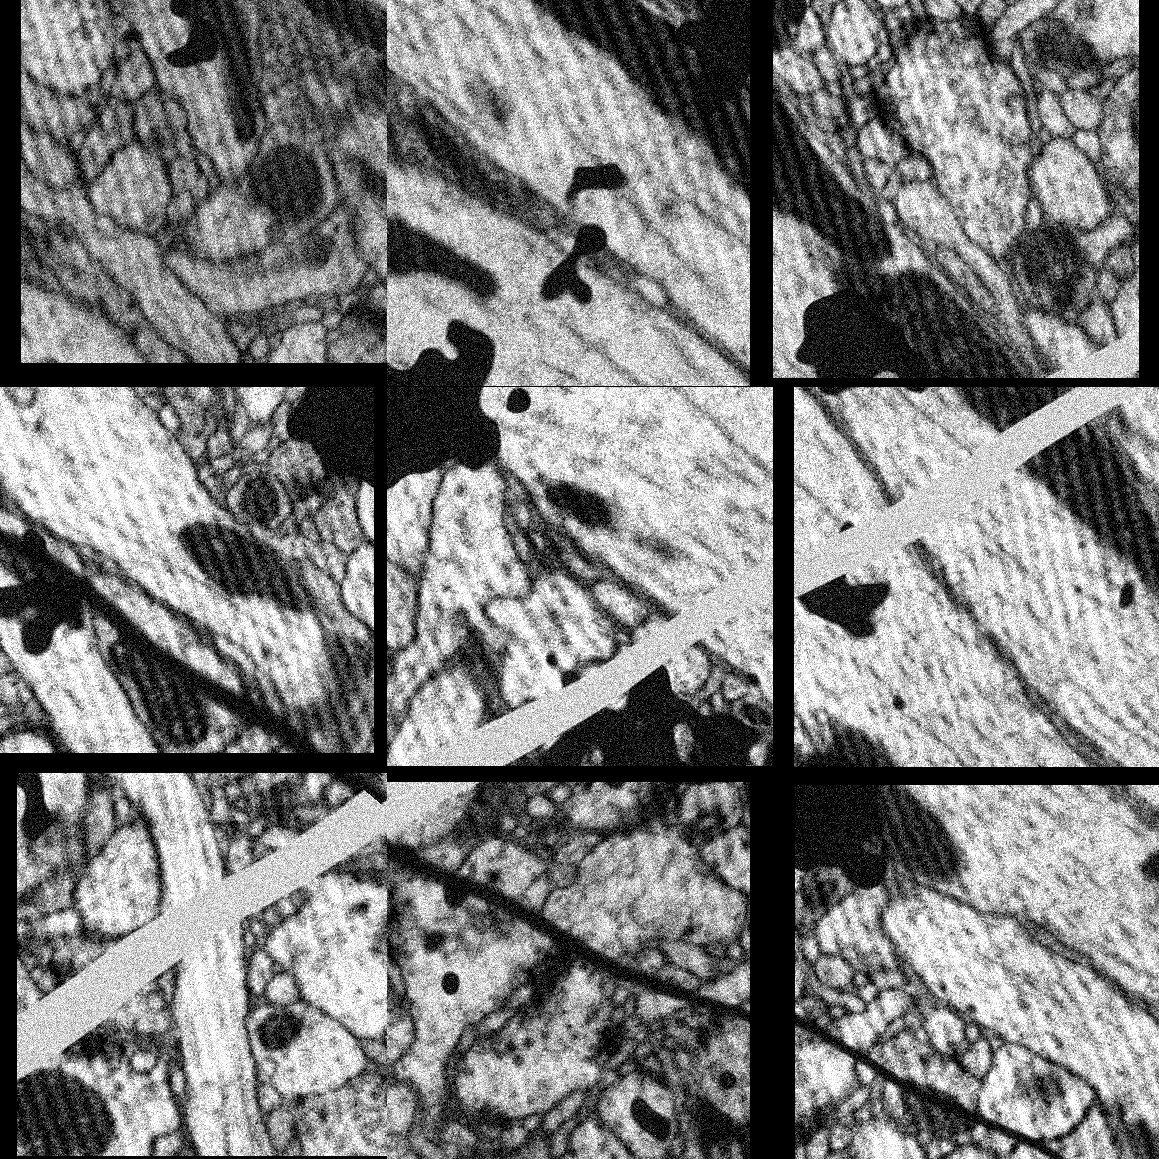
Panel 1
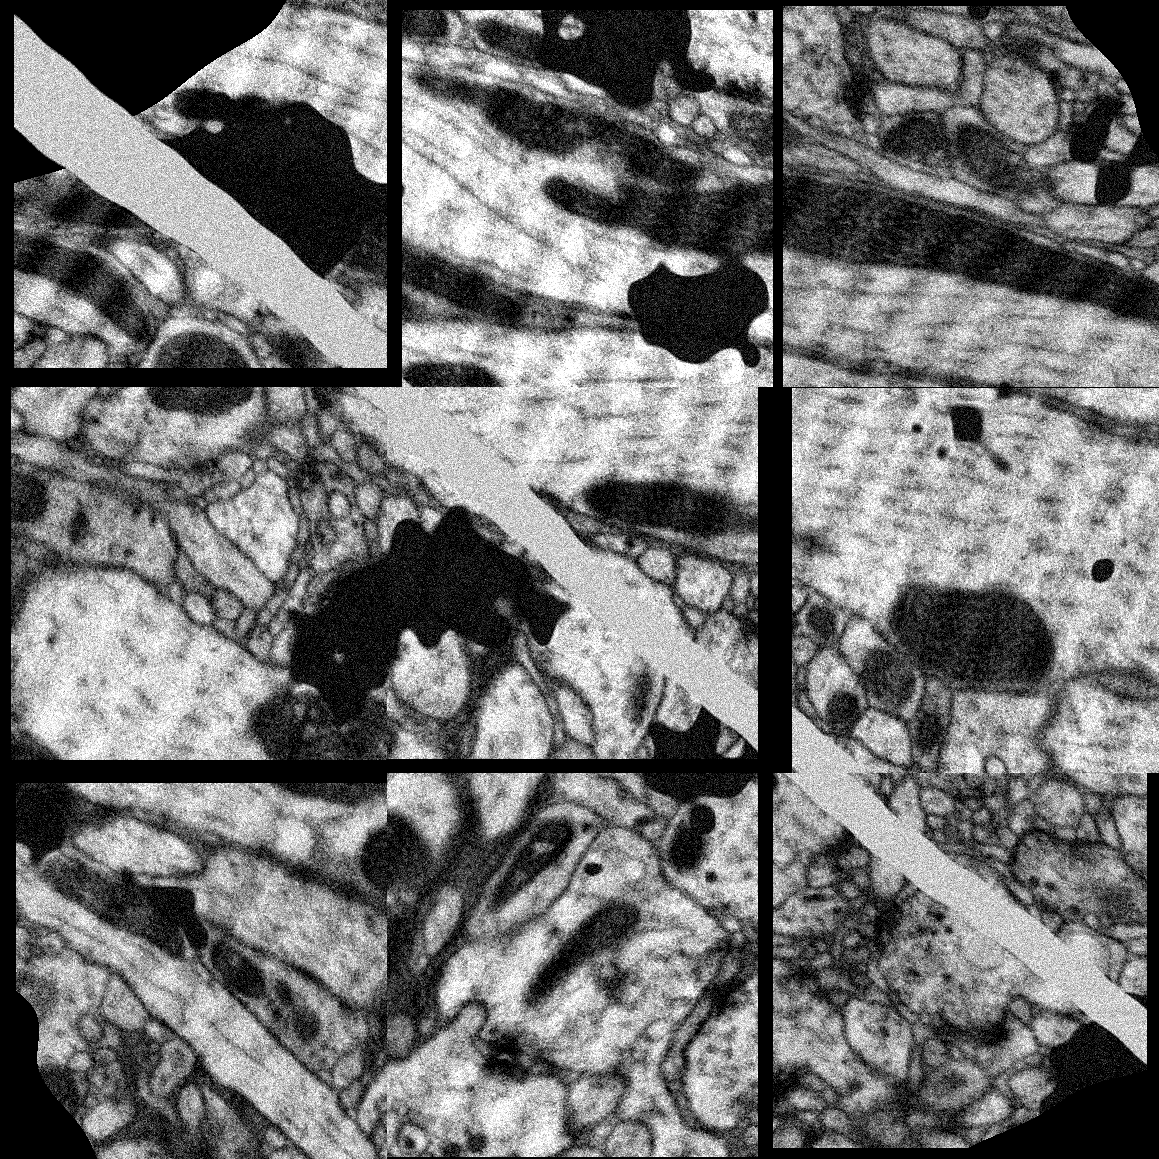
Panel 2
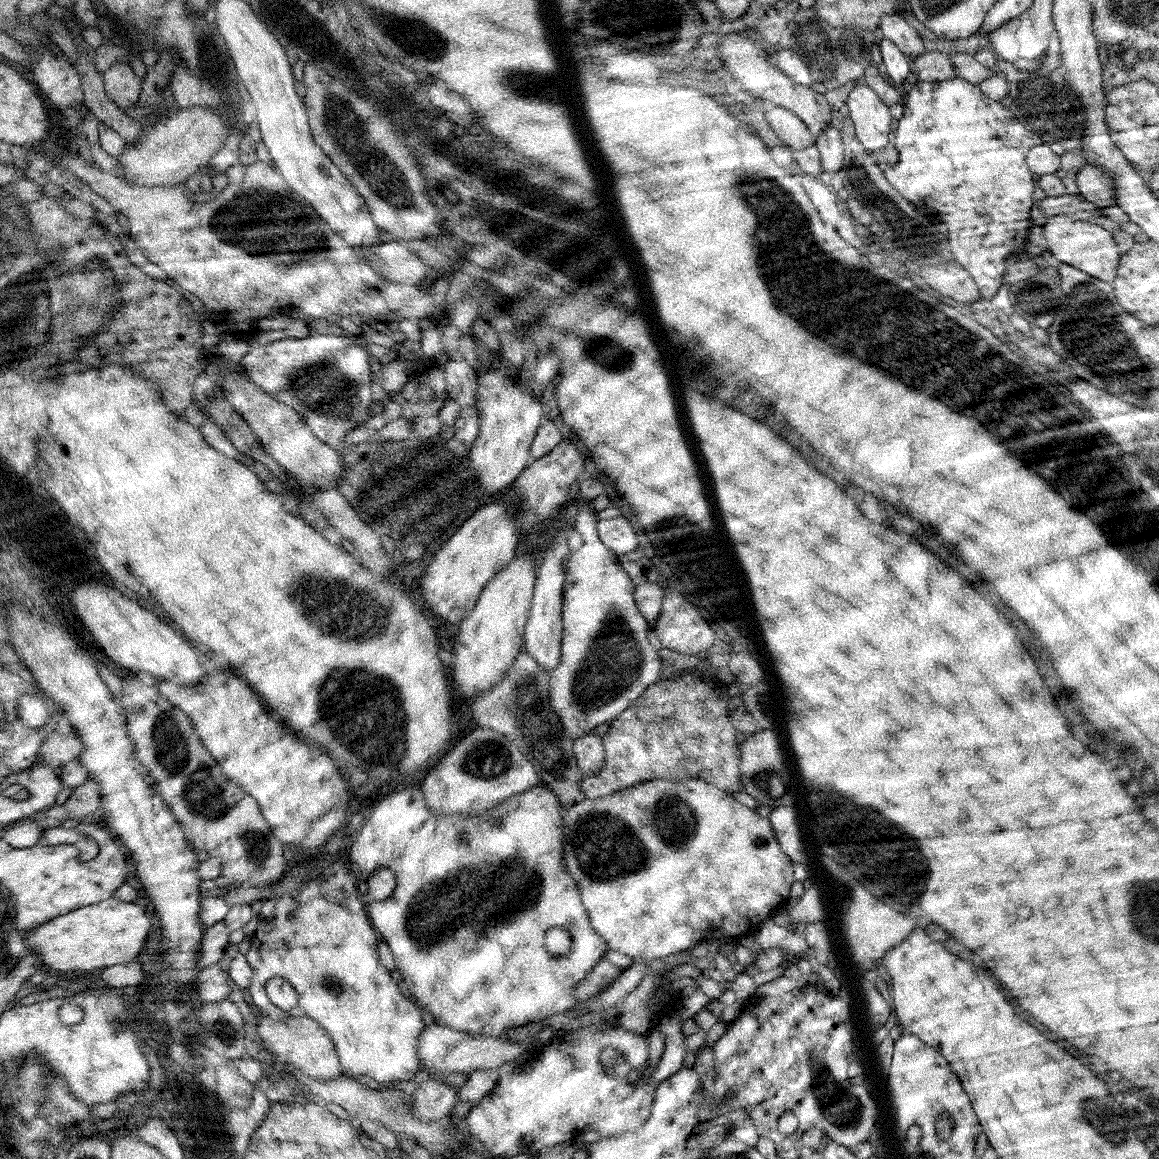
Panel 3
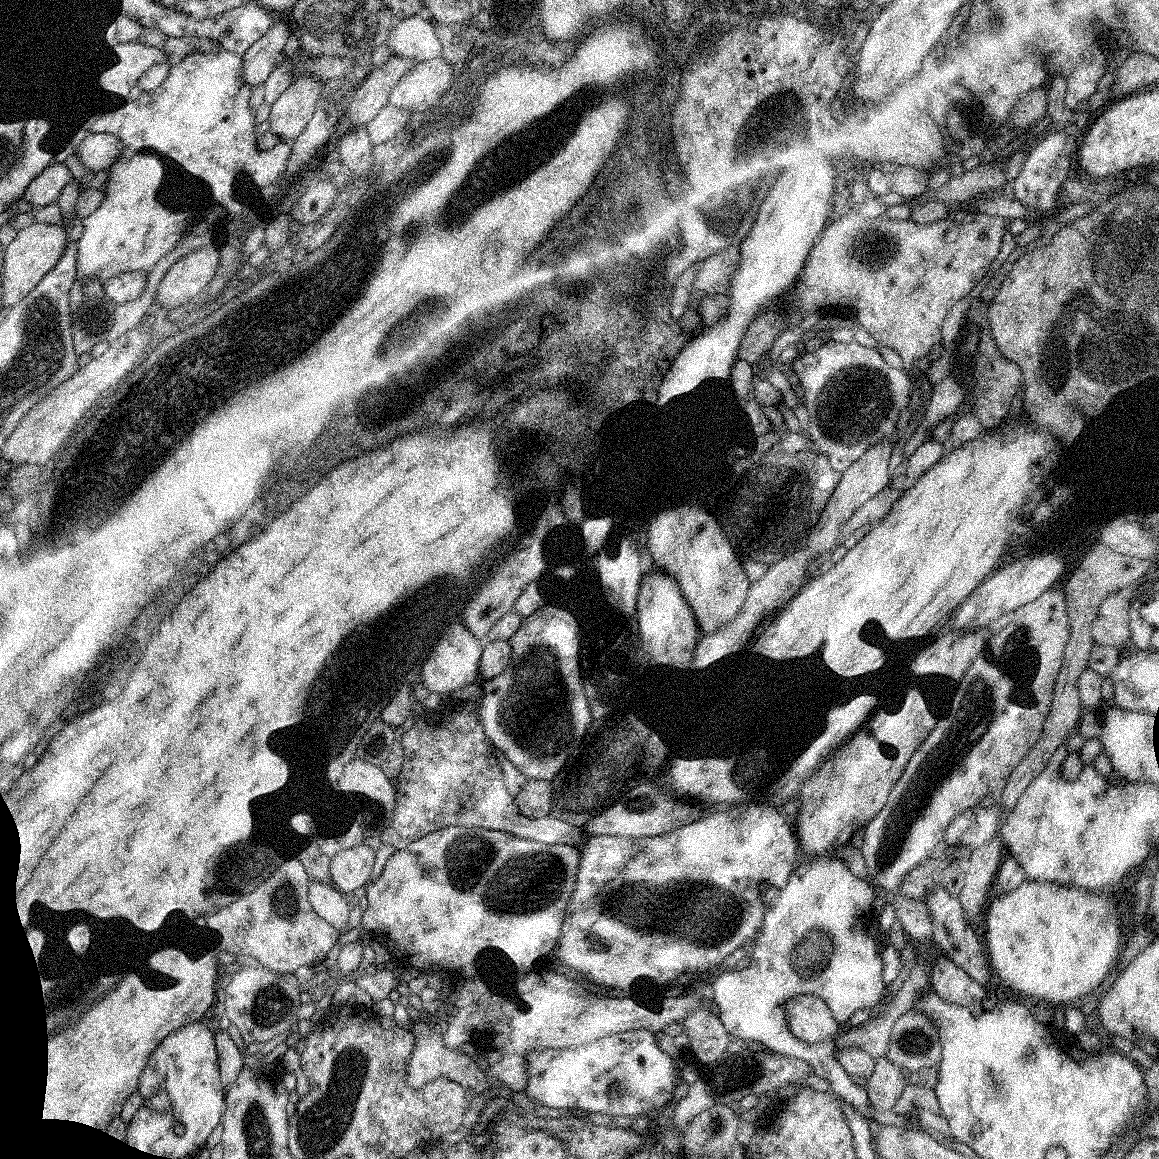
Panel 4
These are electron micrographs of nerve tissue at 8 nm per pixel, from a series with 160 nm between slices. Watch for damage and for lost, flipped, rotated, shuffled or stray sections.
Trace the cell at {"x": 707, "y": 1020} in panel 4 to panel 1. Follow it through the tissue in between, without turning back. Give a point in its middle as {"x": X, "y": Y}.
{"x": 394, "y": 1112}

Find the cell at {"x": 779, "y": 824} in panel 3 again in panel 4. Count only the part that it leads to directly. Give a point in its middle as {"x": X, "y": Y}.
{"x": 351, "y": 868}

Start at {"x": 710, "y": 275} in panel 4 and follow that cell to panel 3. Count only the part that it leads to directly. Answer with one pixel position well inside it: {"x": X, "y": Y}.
{"x": 399, "y": 264}

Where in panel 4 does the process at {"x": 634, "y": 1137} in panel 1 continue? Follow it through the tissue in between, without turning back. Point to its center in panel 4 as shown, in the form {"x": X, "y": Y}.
{"x": 527, "y": 1156}

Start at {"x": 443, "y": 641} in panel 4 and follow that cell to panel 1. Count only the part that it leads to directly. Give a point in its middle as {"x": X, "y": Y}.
{"x": 681, "y": 667}

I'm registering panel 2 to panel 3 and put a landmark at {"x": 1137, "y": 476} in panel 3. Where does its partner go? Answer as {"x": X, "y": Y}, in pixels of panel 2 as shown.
{"x": 1078, "y": 258}

